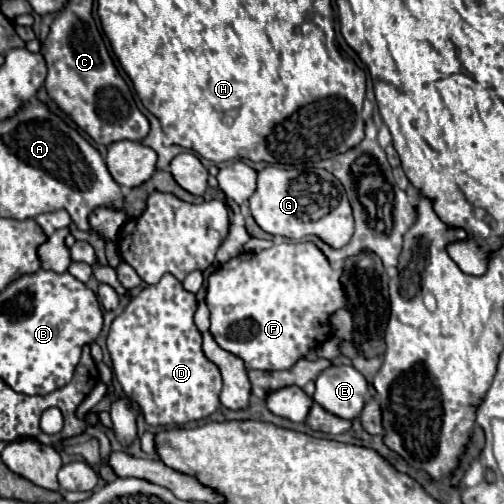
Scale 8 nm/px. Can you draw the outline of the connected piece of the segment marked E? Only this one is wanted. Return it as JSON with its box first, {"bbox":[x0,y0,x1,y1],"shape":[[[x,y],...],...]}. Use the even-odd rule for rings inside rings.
{"bbox":[314,366,368,420],"shape":[[[330,366],[316,380],[314,400],[334,416],[354,420],[360,416],[368,394],[366,378],[352,366]]]}

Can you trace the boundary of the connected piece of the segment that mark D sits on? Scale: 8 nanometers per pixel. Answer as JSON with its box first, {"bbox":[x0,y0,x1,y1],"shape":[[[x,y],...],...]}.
{"bbox":[108,274,222,426],"shape":[[[164,274],[158,284],[142,288],[138,296],[134,296],[122,314],[118,314],[110,326],[108,334],[108,352],[112,356],[114,376],[120,382],[124,394],[140,406],[140,412],[148,426],[182,426],[192,420],[202,420],[214,414],[220,408],[220,390],[222,378],[220,370],[214,362],[210,362],[202,352],[202,334],[194,324],[196,312],[196,296],[184,290],[182,282],[172,274]]]}

